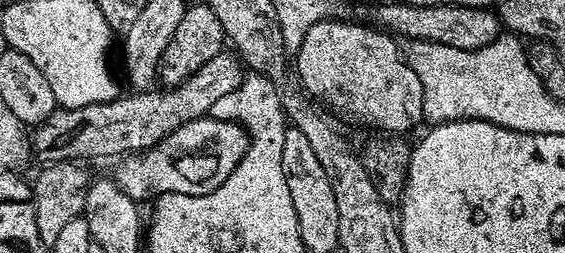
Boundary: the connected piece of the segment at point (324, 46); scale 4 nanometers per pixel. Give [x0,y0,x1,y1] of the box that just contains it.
[297,18,424,134]

